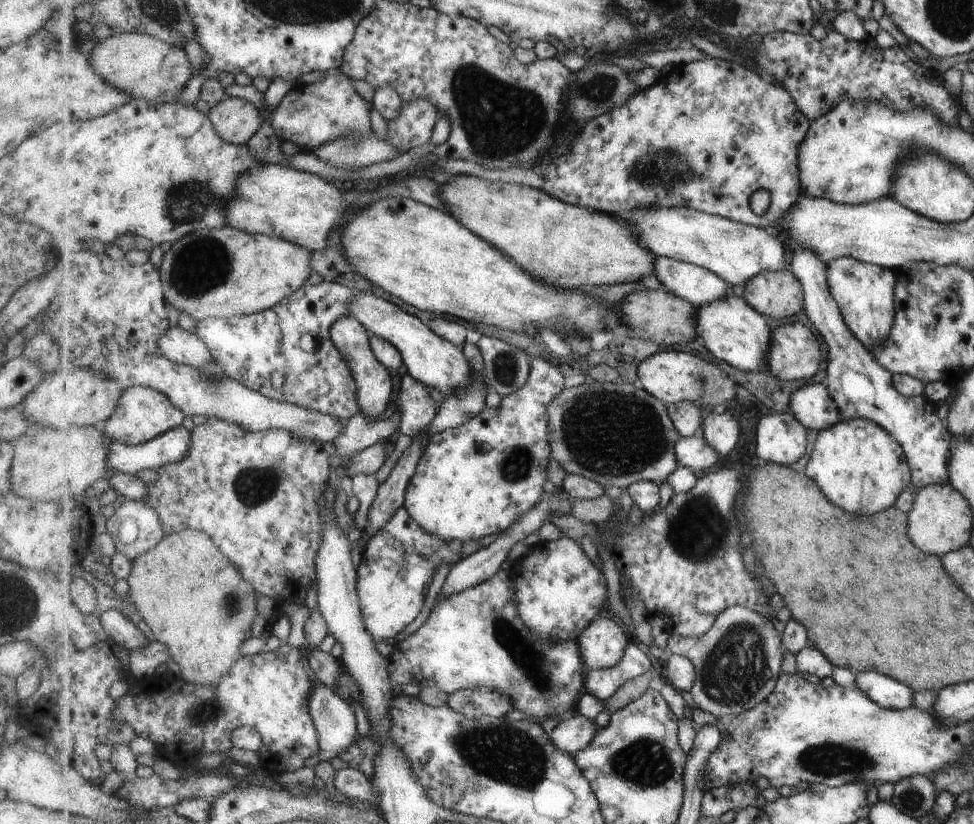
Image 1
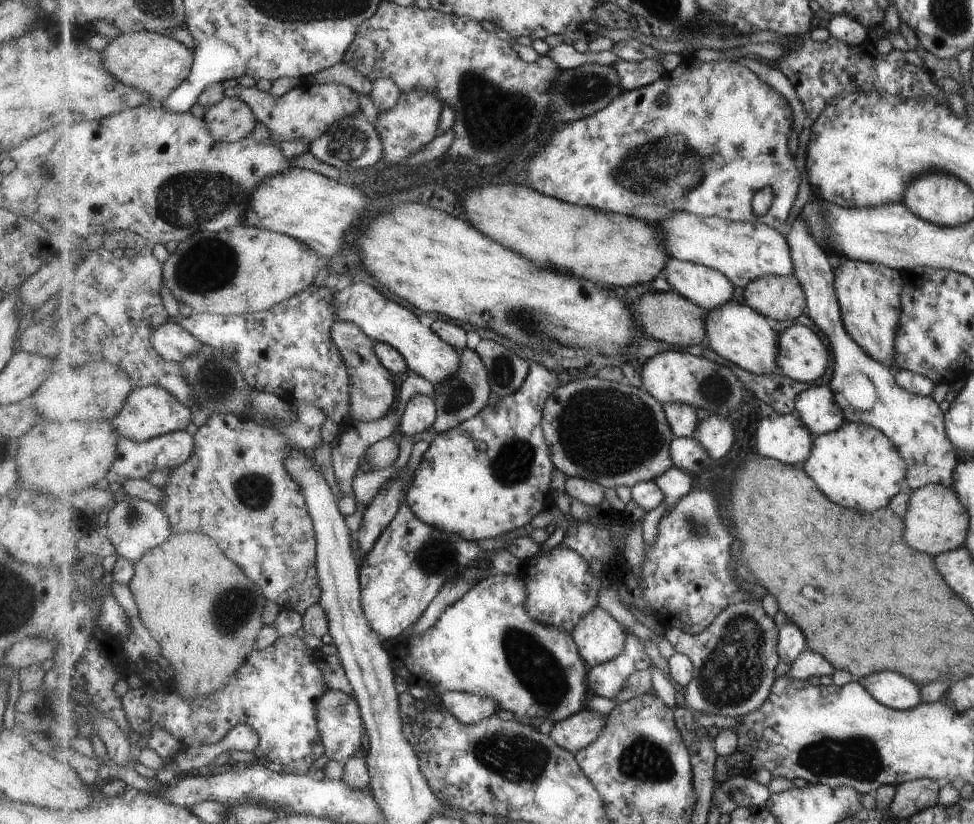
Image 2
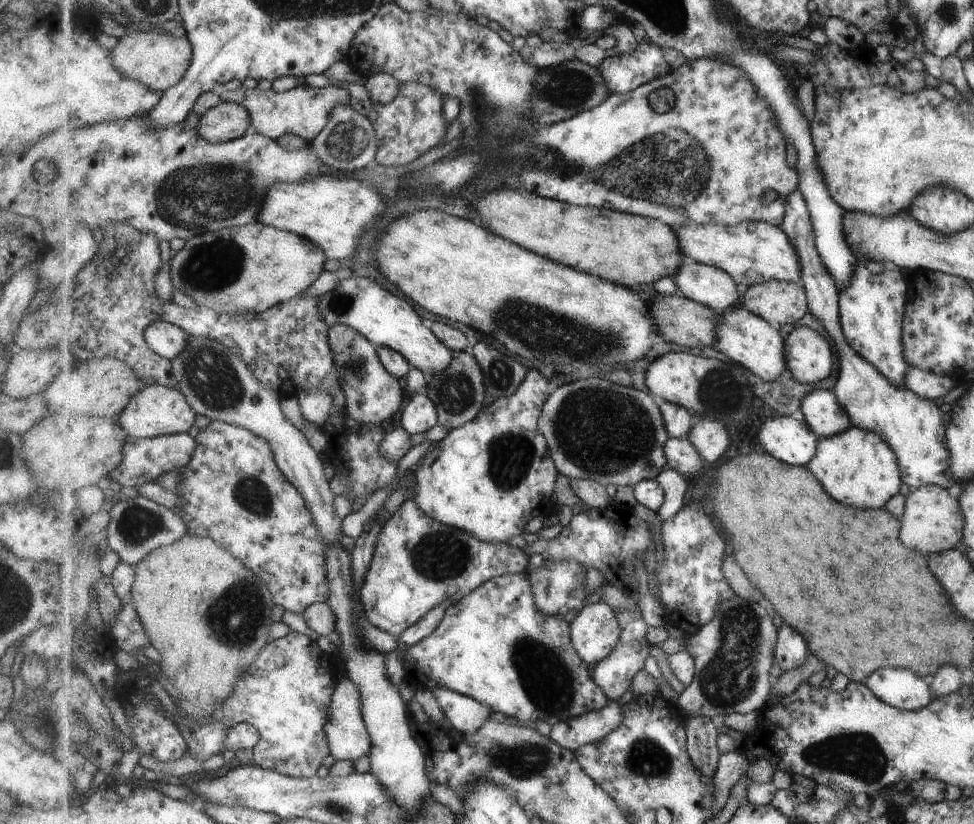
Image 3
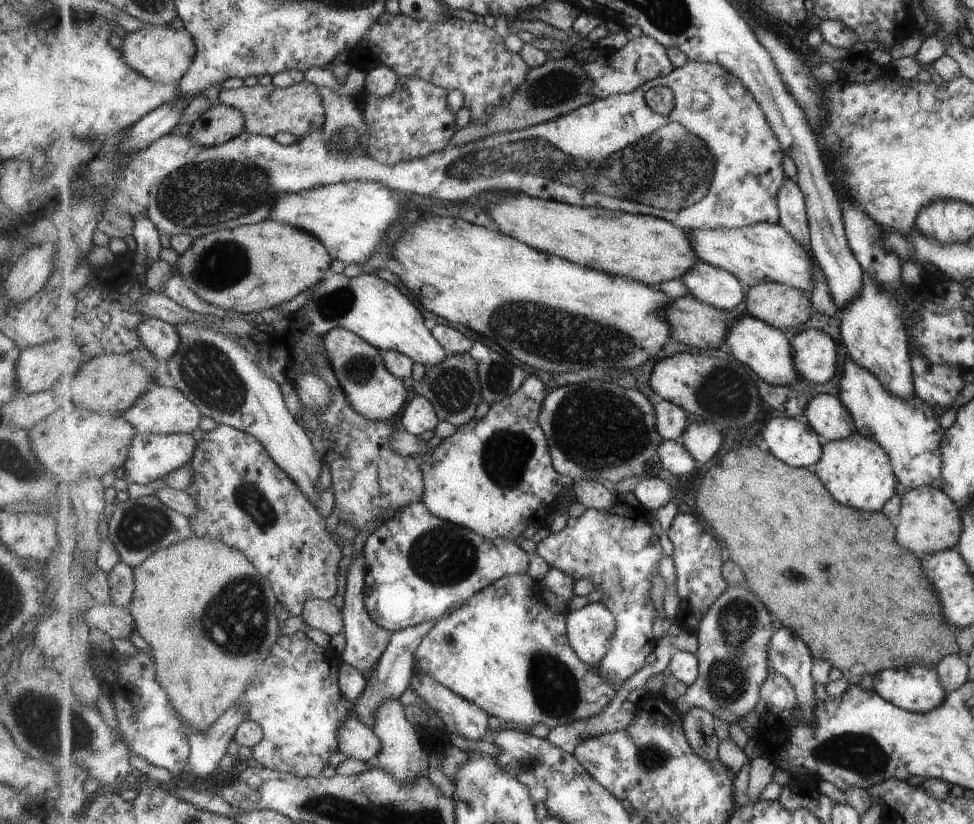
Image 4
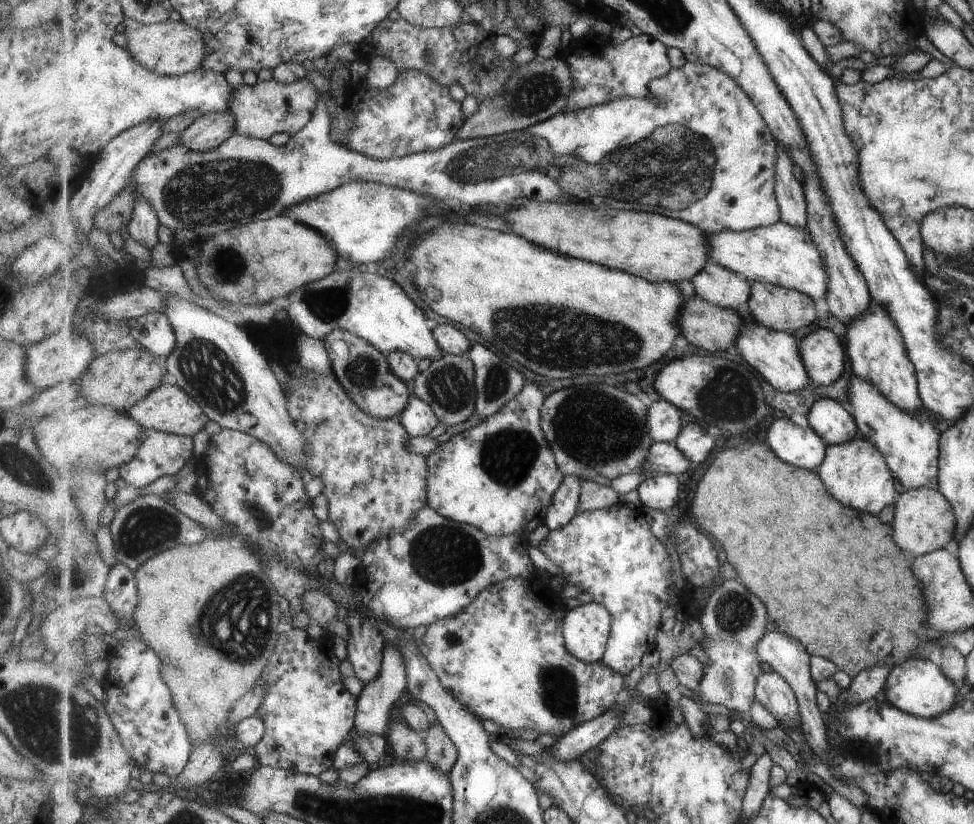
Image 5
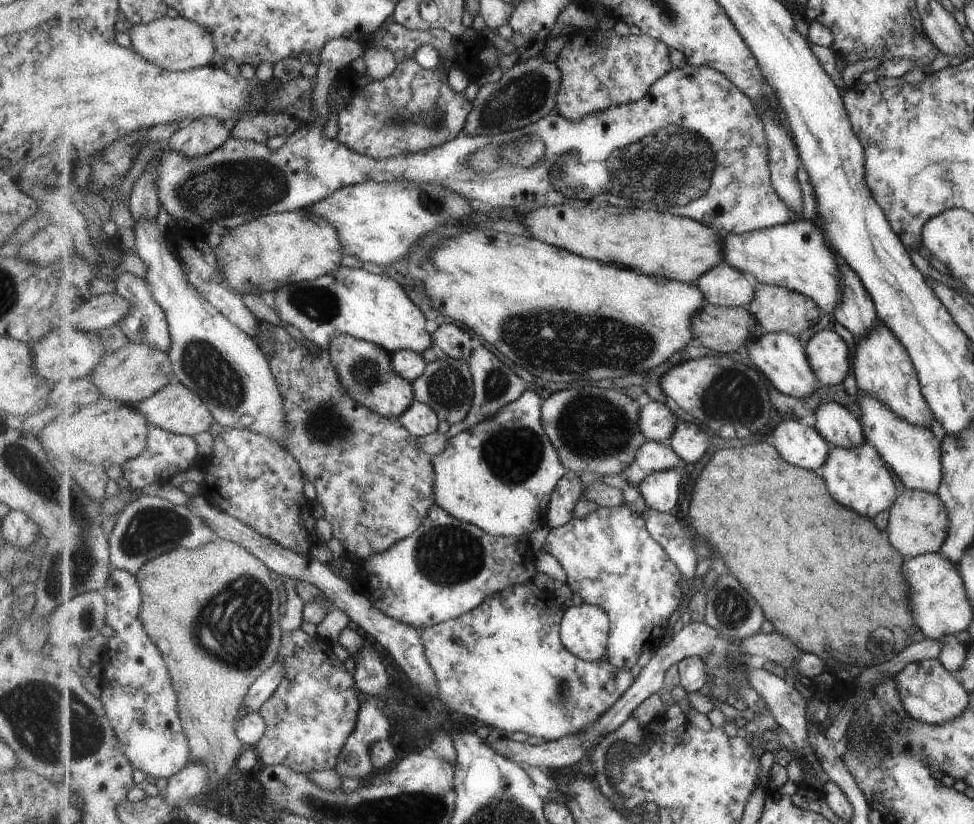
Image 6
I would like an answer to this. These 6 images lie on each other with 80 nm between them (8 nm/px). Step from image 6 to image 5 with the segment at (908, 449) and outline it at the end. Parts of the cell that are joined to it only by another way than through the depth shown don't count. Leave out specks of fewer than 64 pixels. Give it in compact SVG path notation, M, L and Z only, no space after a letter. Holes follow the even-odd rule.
M857 373L850 376L850 403L861 436L880 449L893 476L897 477L905 490L925 487L936 489L937 474L937 430L929 420L929 412L924 408L918 413L910 413L891 404L869 381Z

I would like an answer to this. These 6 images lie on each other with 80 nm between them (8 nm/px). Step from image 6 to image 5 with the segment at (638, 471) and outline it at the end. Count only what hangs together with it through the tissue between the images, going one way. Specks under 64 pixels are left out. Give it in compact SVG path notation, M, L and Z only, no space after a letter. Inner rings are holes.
M657 441L650 448L648 462L643 470L655 471L659 474L683 474L691 468L688 456L678 447L676 441Z

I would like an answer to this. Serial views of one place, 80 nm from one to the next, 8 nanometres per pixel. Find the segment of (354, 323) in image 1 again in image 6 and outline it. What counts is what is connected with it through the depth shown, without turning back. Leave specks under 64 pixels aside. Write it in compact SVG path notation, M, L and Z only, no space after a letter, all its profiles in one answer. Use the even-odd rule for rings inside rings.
M340 334L332 340L329 352L349 394L369 410L384 417L400 417L416 400L412 381L402 377L393 366L392 353L353 335Z

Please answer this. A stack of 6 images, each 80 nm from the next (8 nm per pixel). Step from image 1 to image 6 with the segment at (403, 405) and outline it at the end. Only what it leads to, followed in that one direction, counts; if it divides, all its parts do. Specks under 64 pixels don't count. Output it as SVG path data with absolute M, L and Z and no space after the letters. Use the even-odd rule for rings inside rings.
M415 400L410 407L398 419L418 439L434 433L441 424L438 414L423 401Z

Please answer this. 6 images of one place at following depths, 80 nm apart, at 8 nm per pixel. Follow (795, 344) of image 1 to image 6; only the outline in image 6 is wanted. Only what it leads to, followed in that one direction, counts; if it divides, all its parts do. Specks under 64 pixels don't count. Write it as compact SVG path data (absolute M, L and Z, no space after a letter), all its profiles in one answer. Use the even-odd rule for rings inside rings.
M835 330L815 333L804 348L820 386L844 381L851 372L851 350Z

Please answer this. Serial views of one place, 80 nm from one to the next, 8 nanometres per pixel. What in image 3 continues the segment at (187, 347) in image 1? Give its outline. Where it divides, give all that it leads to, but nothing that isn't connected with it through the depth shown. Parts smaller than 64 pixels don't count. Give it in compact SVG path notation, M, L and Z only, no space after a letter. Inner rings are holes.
M161 320L151 323L145 331L149 346L172 362L189 344L190 334L176 324Z

